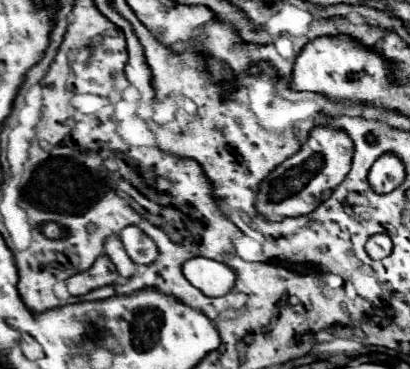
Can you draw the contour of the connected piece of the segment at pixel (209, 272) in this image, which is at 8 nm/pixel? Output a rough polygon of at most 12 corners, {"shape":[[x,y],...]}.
{"shape":[[206,257],[183,264],[186,279],[208,297],[226,295],[230,267]]}

